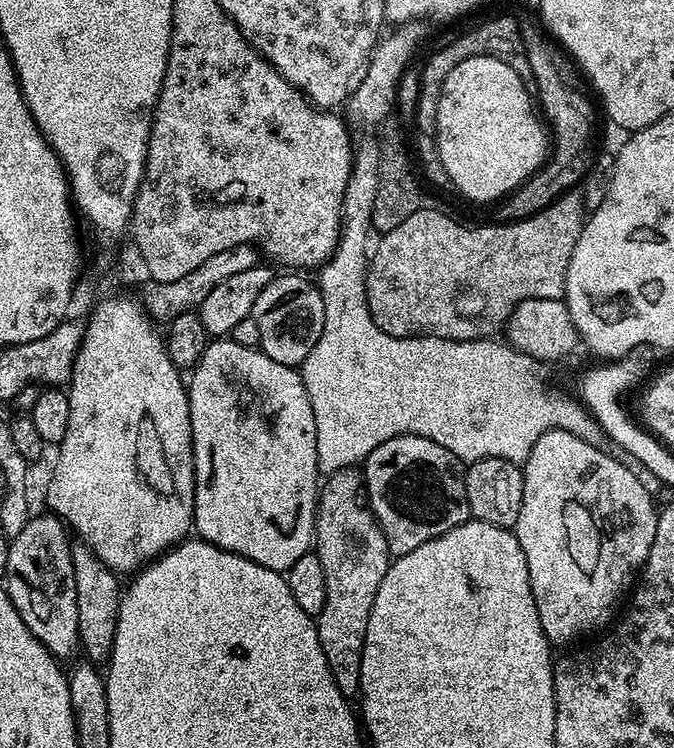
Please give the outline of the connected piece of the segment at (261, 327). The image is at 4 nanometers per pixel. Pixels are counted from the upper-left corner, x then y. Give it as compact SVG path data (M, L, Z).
M300 274L277 275L258 294L258 302L254 302L251 319L258 322L258 338L260 351L266 353L274 362L282 362L282 366L296 368L314 350L314 342L322 338L324 325L324 295L319 287L308 280L303 280Z

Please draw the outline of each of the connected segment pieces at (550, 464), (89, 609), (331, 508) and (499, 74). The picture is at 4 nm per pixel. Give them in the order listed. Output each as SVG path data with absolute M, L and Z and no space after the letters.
M552 429L538 442L534 442L534 450L530 450L527 460L522 465L524 485L522 486L522 504L518 513L518 520L514 531L518 542L522 546L522 554L526 554L526 566L530 574L530 586L534 594L534 602L538 606L538 618L542 622L542 630L546 634L549 645L568 644L579 636L588 636L591 632L599 633L604 623L615 614L616 599L623 594L624 588L631 589L638 573L643 569L646 558L650 554L650 546L654 546L654 534L656 533L656 518L658 515L658 504L652 501L648 488L623 464L615 460L608 452L603 452L603 447L583 441L562 429Z
M83 542L73 543L72 561L74 562L74 590L78 590L80 648L88 655L85 657L89 661L104 662L112 655L114 646L114 630L118 626L122 580L111 568L107 568Z
M359 467L344 468L340 472L331 473L323 481L318 492L314 551L322 562L322 570L326 570L326 606L322 606L322 614L315 617L318 642L322 642L326 662L334 674L338 690L342 690L344 696L352 698L360 691L360 659L366 638L366 622L374 606L374 594L378 594L378 586L382 586L382 578L386 578L390 563L388 543L376 515L372 513L372 507L368 505L364 474Z
M471 56L466 58L466 62L459 62L442 83L434 146L446 166L451 187L455 190L457 188L468 200L499 201L515 192L545 163L544 151L549 151L550 140L534 107L533 93L529 85L528 88L524 85L524 78L521 73L514 71L509 64L498 58Z

